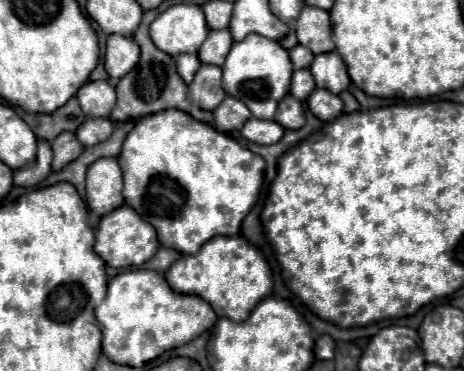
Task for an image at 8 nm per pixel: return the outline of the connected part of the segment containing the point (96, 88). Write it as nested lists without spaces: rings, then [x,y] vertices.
[[[100,80],[100,82],[86,82],[78,94],[76,94],[78,102],[80,102],[80,108],[86,116],[92,116],[92,118],[108,118],[114,104],[116,104],[116,92],[114,88]]]

